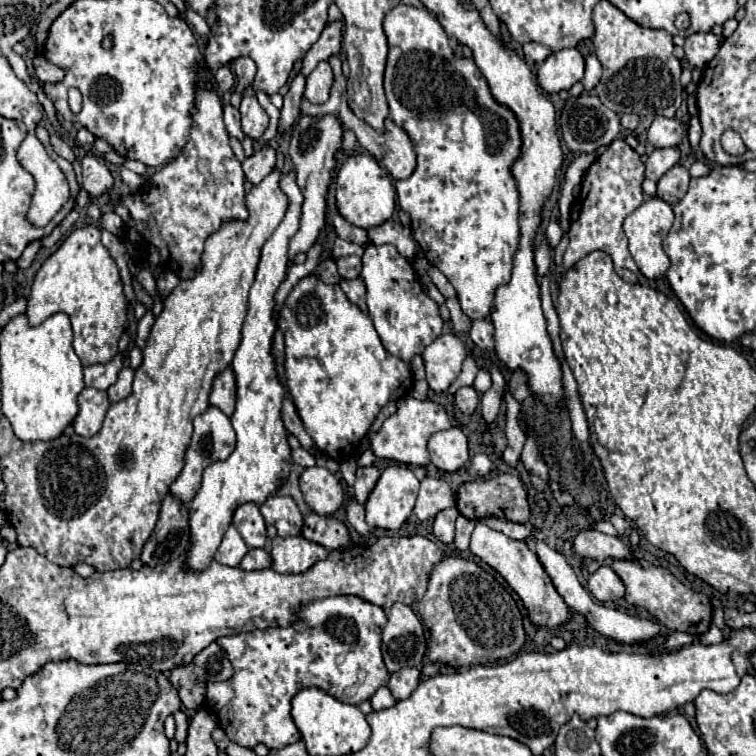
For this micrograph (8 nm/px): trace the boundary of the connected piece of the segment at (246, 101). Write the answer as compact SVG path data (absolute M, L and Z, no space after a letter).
M246 94L240 104L240 114L242 114L242 130L250 138L260 138L264 130L268 128L268 114L266 110L258 104L256 96Z

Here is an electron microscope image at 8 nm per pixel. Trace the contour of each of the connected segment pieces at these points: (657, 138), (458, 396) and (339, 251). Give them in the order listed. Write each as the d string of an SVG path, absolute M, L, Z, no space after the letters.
M656 116L654 122L648 128L648 142L654 148L680 146L684 134L686 134L686 128L680 120L676 120L676 118L670 120L666 116Z
M468 386L468 388L460 388L460 390L454 394L454 402L456 402L456 406L458 406L460 412L464 412L464 414L474 414L480 400L478 400L476 390L474 390L472 386Z
M336 238L334 246L332 246L332 256L334 258L342 258L342 256L350 256L350 254L362 256L362 252L364 252L364 246L358 246L358 244L342 240L342 238Z

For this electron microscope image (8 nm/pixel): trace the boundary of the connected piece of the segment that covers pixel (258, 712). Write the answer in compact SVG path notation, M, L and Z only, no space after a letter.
M330 596L302 604L296 620L286 628L224 636L218 640L218 646L226 652L234 674L224 682L208 682L204 704L218 716L220 728L234 744L250 750L258 744L270 750L294 744L300 740L300 730L290 710L292 698L300 688L324 688L340 702L356 706L388 684L390 674L384 668L380 652L384 624L386 614L380 606L358 596Z

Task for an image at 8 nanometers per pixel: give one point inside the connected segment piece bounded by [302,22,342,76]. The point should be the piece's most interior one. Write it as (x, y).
(329, 43)

